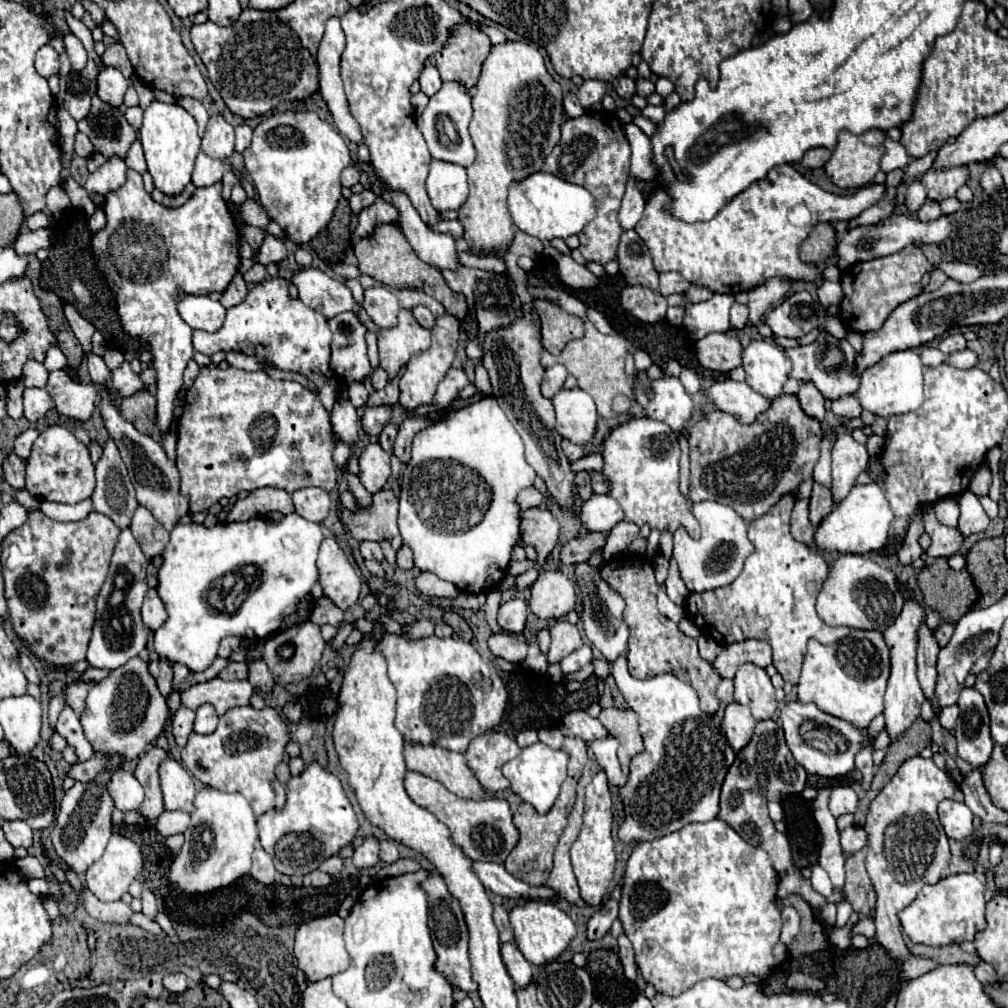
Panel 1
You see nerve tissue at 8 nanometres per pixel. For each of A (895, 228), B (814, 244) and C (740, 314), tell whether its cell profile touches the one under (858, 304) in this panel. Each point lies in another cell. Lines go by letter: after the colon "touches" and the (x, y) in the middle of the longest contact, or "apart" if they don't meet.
A: touches (882, 255)
B: apart
C: apart

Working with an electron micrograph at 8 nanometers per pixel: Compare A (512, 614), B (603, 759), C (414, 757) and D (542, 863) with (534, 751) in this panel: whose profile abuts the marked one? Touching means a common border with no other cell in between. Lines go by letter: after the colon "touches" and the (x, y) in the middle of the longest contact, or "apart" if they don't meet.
A: apart
B: apart
C: apart
D: touches (559, 790)

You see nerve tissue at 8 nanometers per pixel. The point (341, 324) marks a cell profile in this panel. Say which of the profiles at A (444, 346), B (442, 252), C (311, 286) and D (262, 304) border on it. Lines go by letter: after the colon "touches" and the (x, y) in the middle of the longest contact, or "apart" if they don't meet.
A: apart
B: apart
C: touches (340, 313)
D: touches (330, 354)

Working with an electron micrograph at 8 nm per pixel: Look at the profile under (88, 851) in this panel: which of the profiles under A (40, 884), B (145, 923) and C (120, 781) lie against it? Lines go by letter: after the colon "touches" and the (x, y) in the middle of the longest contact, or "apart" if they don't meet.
A: apart
B: apart
C: touches (109, 792)

